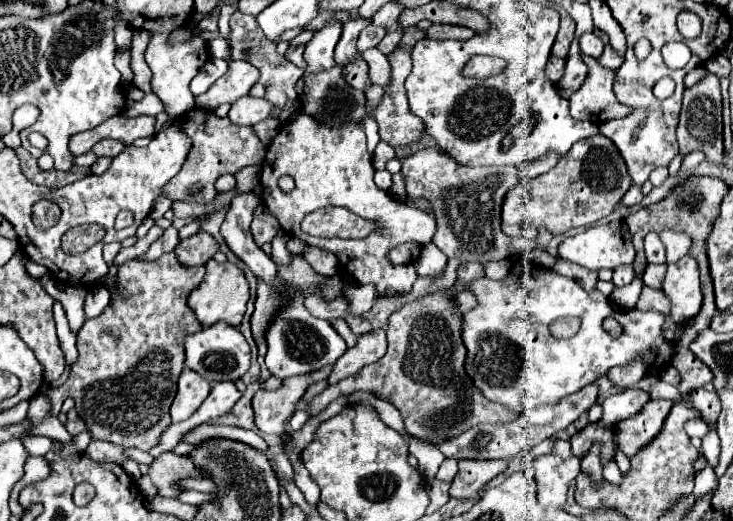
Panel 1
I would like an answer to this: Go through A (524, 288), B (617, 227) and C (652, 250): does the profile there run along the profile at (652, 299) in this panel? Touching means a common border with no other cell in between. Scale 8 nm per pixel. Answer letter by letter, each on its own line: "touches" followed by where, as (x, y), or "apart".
A: touches (652, 310)
B: apart
C: apart

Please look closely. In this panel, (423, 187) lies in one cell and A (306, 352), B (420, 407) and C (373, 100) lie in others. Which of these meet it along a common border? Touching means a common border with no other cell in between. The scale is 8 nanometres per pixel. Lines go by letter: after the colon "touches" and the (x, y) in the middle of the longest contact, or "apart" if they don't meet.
A: touches (312, 314)
B: touches (434, 292)
C: apart

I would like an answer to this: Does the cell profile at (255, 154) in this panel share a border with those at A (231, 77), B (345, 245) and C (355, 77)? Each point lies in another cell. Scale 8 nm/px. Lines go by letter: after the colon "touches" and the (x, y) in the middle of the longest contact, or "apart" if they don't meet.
A: touches (204, 108)
B: touches (264, 155)
C: apart

